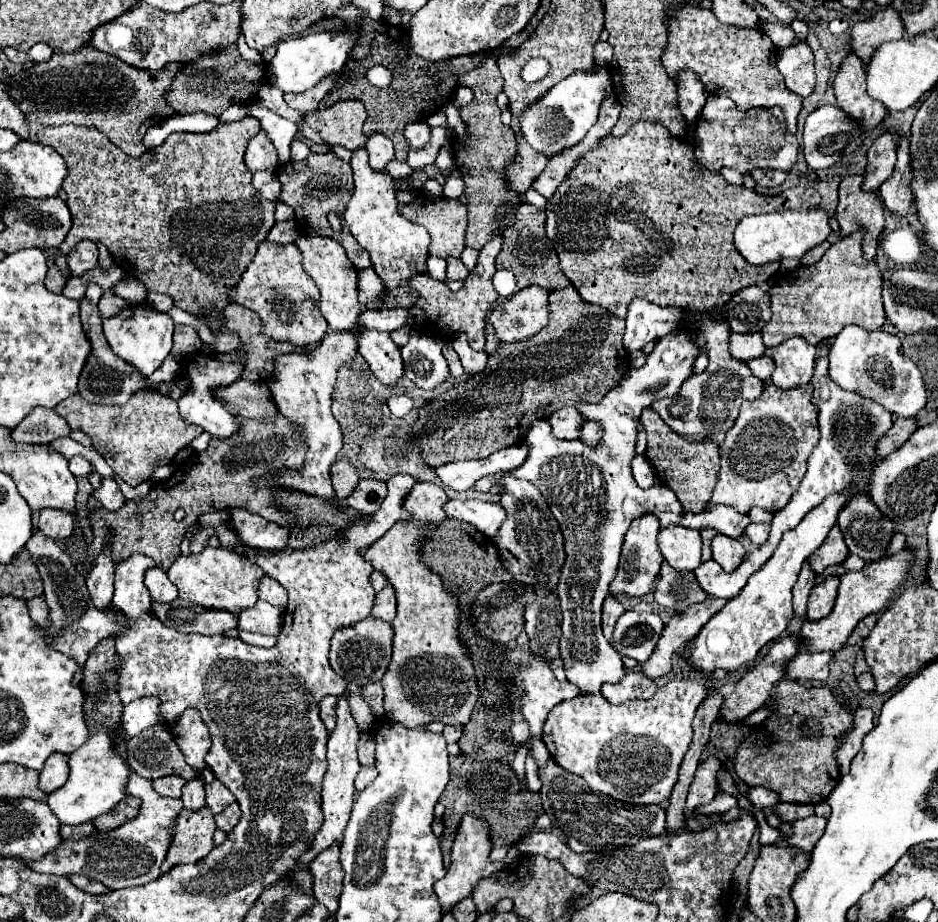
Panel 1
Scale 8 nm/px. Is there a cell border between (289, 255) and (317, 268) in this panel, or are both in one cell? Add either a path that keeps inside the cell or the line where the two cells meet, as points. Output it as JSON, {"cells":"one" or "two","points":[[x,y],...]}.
{"cells":"two","points":[[295,242],[302,251],[304,270],[315,280],[316,286],[320,291],[319,309],[327,320],[330,330]]}

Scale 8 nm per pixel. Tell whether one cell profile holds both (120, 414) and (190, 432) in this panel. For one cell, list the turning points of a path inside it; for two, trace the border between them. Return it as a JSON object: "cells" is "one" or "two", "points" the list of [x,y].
{"cells":"one","points":[[127,443]]}

